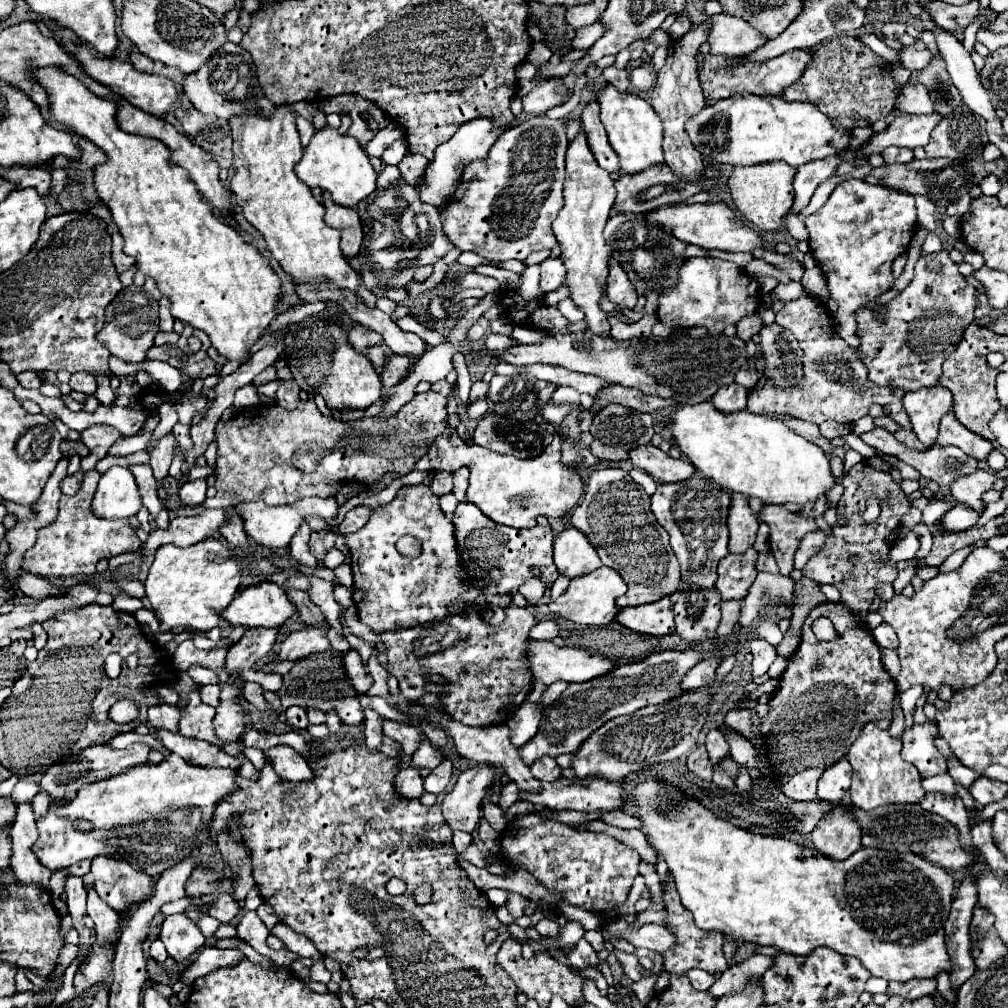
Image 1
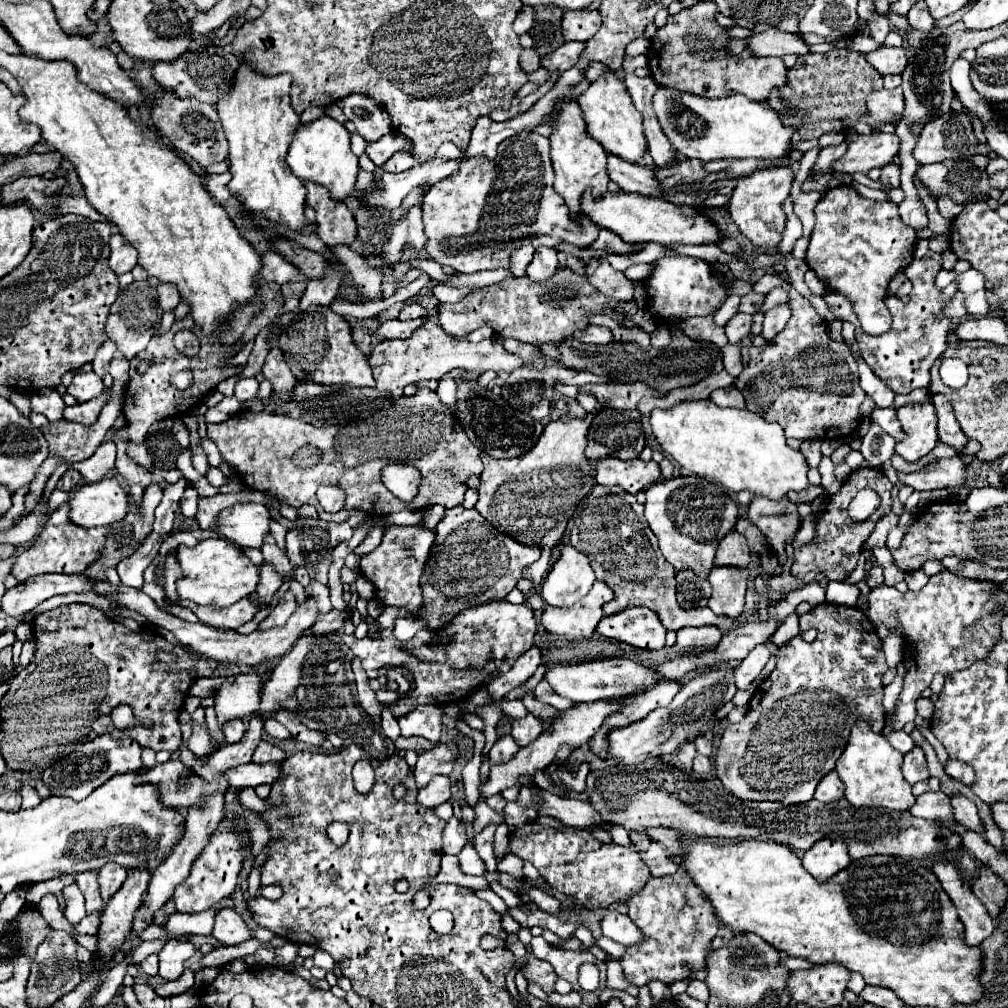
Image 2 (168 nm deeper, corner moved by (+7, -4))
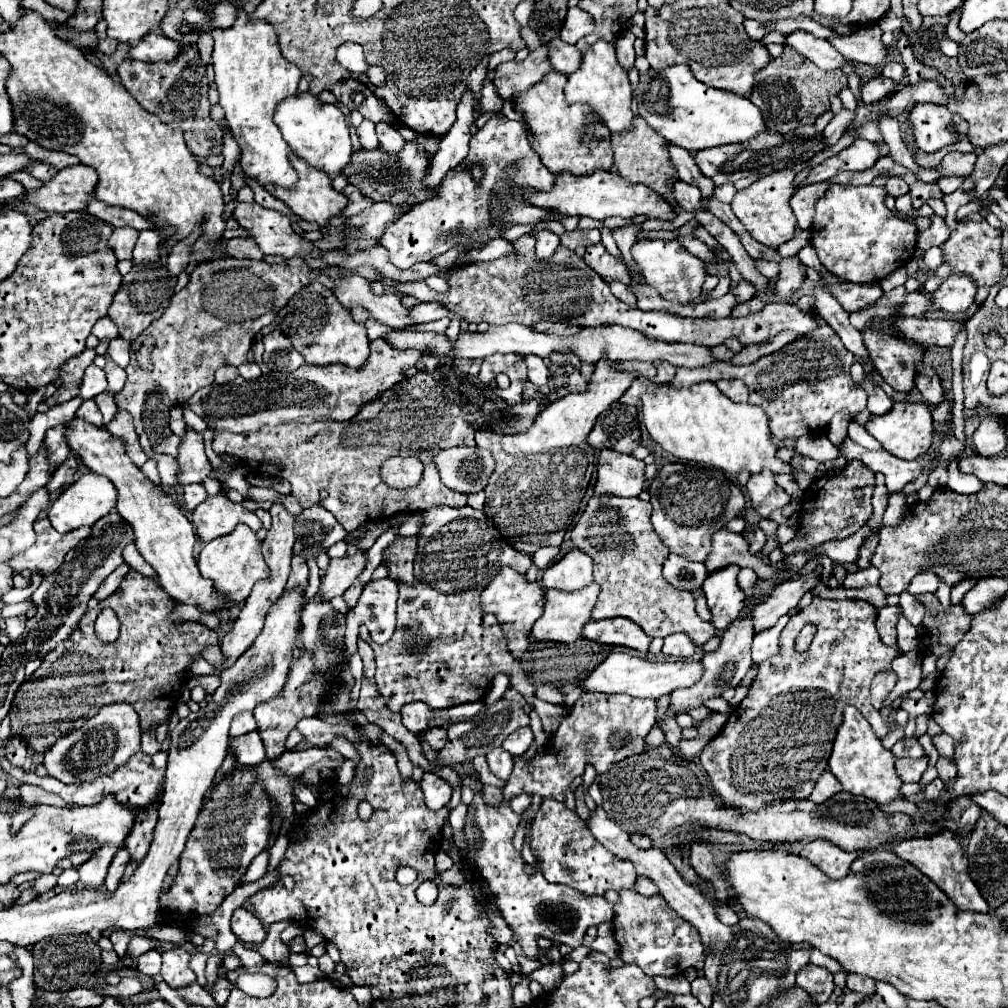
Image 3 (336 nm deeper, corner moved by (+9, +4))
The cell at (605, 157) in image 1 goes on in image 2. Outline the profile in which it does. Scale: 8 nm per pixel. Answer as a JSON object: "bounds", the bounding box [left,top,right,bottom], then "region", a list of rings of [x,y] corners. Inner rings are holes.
{"bounds":[608,155,662,197],"region":[[[608,155],[608,175],[622,191],[640,193],[646,197],[662,197],[662,185],[656,179],[656,169],[628,163],[616,155]]]}

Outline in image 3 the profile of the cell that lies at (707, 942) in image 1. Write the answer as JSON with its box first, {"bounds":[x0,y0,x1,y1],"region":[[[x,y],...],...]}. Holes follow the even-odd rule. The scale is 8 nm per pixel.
{"bounds":[614,891,704,977],"region":[[[622,891],[620,901],[614,905],[614,937],[620,945],[620,959],[624,963],[638,965],[646,975],[664,975],[674,977],[682,975],[686,969],[704,967],[704,947],[700,943],[700,935],[696,927],[684,921],[666,901],[664,897],[652,895],[644,897],[636,891]]]}

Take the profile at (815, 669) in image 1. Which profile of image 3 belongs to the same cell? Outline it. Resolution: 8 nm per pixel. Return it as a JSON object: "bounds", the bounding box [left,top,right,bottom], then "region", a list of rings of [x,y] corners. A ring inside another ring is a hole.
{"bounds":[700,597,898,811],"region":[[[814,597],[808,607],[804,607],[802,611],[798,611],[798,613],[788,621],[788,625],[786,625],[786,627],[782,629],[782,633],[780,633],[780,651],[778,651],[774,657],[770,657],[770,659],[766,659],[764,663],[760,663],[760,671],[758,671],[754,683],[750,685],[750,693],[748,693],[746,699],[734,709],[734,713],[728,717],[726,725],[722,727],[722,731],[720,731],[714,739],[710,739],[710,743],[708,743],[708,745],[702,749],[702,753],[700,753],[700,763],[702,763],[702,767],[706,769],[706,773],[710,775],[712,785],[714,785],[718,797],[724,801],[724,805],[728,805],[728,807],[740,807],[740,809],[744,809],[744,811],[758,811],[760,807],[764,807],[764,805],[768,805],[768,803],[780,803],[780,801],[788,801],[788,799],[806,799],[806,797],[812,793],[812,787],[814,787],[816,779],[818,779],[818,777],[826,771],[826,767],[828,767],[828,759],[830,759],[830,753],[832,753],[832,743],[834,743],[834,737],[836,737],[836,729],[840,727],[842,711],[844,711],[846,705],[854,705],[854,707],[860,709],[864,715],[868,715],[868,723],[872,725],[874,733],[876,733],[880,739],[884,737],[884,733],[888,733],[888,725],[884,723],[880,711],[874,709],[872,703],[870,703],[870,681],[872,681],[874,673],[884,671],[884,669],[890,667],[890,661],[898,655],[898,651],[894,651],[892,647],[888,647],[888,645],[882,643],[882,639],[880,639],[880,635],[878,635],[878,631],[876,631],[876,627],[874,627],[874,621],[876,621],[876,607],[872,607],[868,601],[862,601],[862,599],[838,601],[838,599],[820,599],[820,597]],[[806,623],[814,623],[818,631],[816,631],[816,635],[814,635],[814,641],[812,641],[810,649],[800,653],[800,651],[796,651],[796,637],[798,637],[800,629],[802,629]]]}

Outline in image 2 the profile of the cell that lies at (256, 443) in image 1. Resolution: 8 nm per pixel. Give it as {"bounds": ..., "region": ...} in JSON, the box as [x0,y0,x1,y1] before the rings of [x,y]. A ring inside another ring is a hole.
{"bounds":[208,387,484,523],"region":[[[424,387],[412,397],[400,397],[376,417],[358,423],[314,427],[292,417],[270,413],[236,413],[222,423],[208,425],[208,439],[218,445],[224,461],[236,469],[246,487],[270,491],[296,509],[310,503],[318,509],[320,519],[336,523],[348,521],[354,511],[382,517],[402,509],[422,511],[430,505],[442,505],[446,509],[458,507],[464,501],[468,479],[480,477],[484,469],[480,449],[470,443],[462,425],[442,405],[440,397]],[[394,461],[414,465],[422,471],[422,487],[412,503],[394,499],[380,481],[382,467]],[[322,483],[338,485],[348,493],[344,511],[334,515],[320,507],[316,489]]]}

